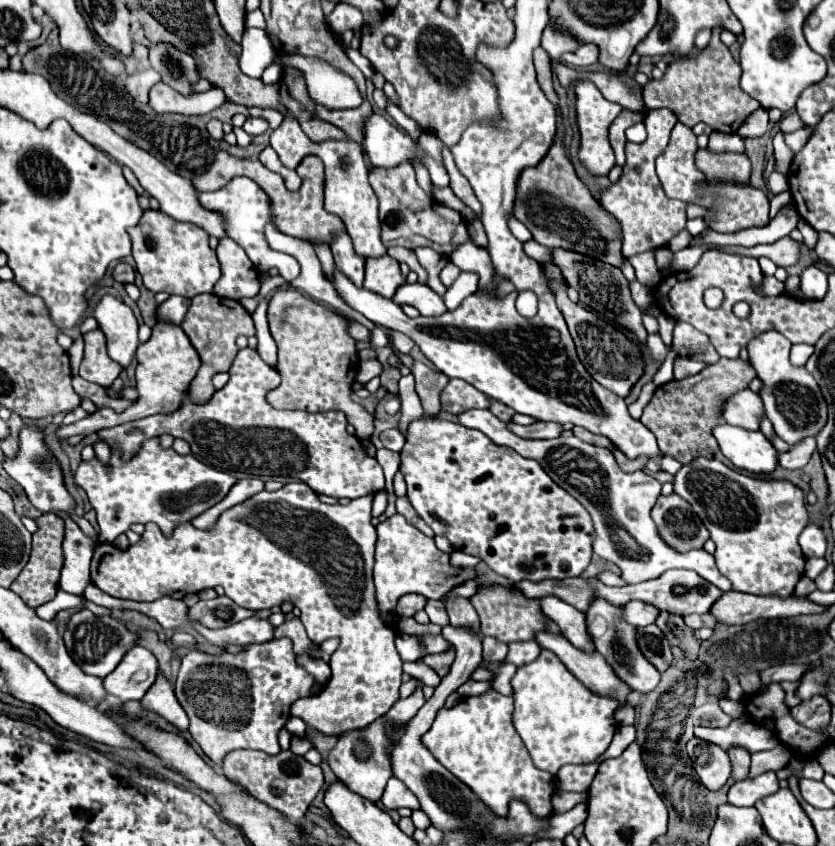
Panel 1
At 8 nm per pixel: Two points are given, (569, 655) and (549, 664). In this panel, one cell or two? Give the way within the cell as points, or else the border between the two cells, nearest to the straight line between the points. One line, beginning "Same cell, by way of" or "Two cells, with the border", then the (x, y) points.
Two cells, with the border (542, 649), (554, 652), (559, 657), (559, 660), (563, 662), (565, 668), (575, 678), (583, 682), (587, 688), (590, 688), (591, 692), (607, 695)

